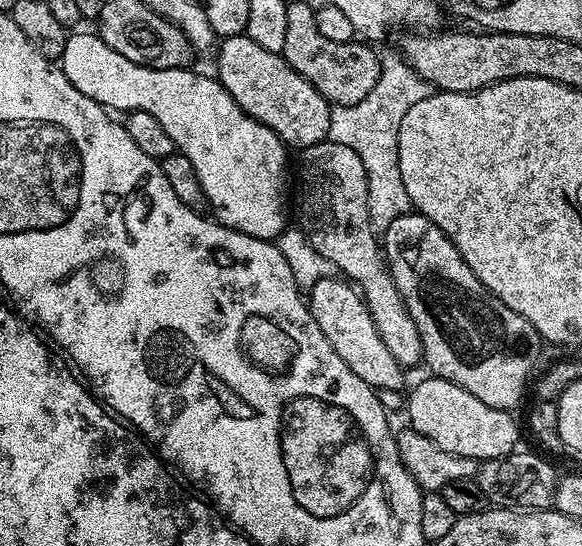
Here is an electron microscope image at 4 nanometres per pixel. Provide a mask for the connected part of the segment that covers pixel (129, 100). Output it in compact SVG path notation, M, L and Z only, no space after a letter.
M73 31L58 64L64 69L68 81L95 104L124 104L125 113L146 110L146 114L151 114L166 129L166 134L170 134L178 151L190 158L191 164L194 165L194 174L198 174L204 199L209 205L213 204L211 215L217 224L233 228L242 234L250 234L259 240L275 241L280 233L285 231L286 224L280 211L284 208L286 145L274 134L274 130L243 112L238 102L234 102L234 98L230 98L228 91L220 85L219 79L192 72L191 67L151 68L135 64L130 62L130 58L122 58L118 50L106 46L106 42L95 31Z

